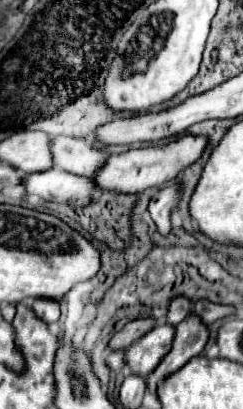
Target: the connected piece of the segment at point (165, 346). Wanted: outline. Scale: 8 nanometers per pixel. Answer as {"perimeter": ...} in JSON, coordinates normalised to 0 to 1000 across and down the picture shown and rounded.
{"perimeter":[[[700,790],[642,795],[560,844],[535,844],[519,853],[519,888],[543,902],[543,912],[609,922],[658,892],[658,883],[700,863],[716,819],[724,819],[716,795]]]}

